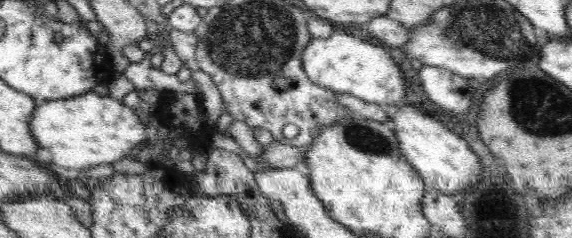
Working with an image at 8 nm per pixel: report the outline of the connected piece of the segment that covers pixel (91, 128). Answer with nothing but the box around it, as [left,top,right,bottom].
[29,91,154,170]

